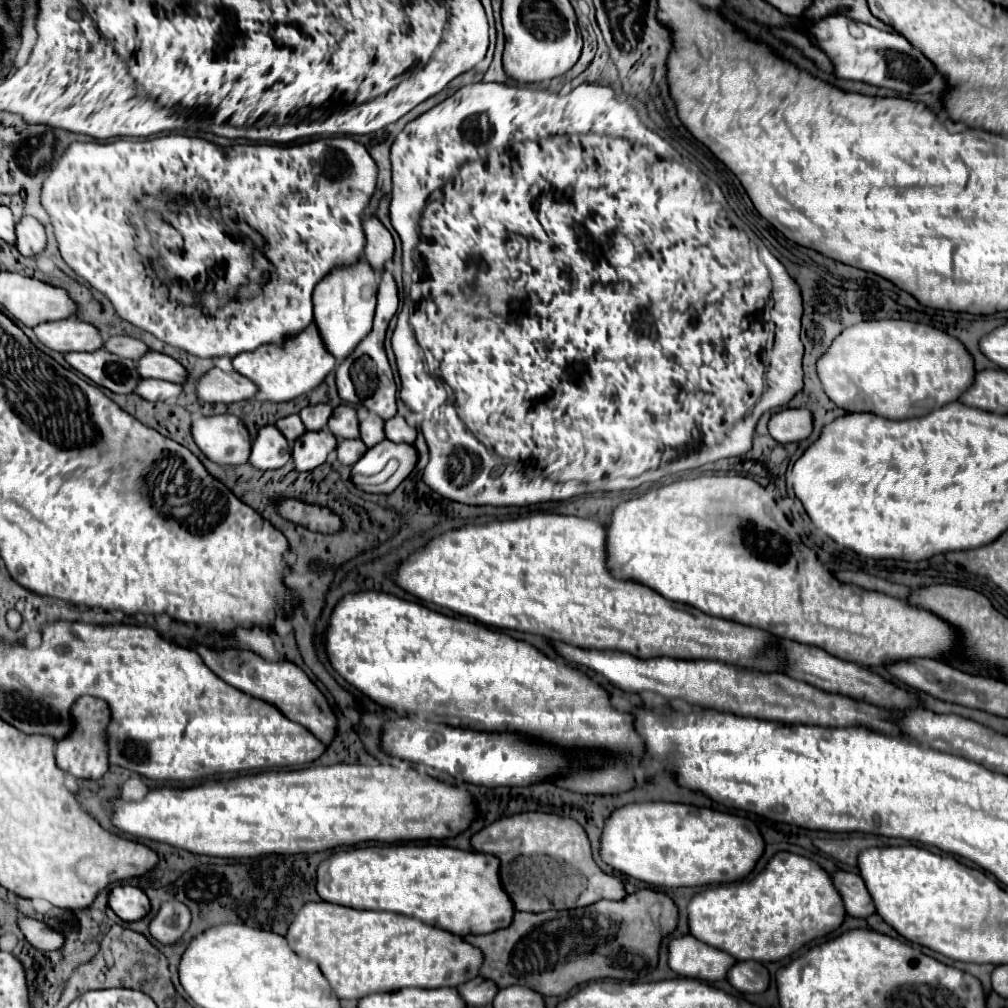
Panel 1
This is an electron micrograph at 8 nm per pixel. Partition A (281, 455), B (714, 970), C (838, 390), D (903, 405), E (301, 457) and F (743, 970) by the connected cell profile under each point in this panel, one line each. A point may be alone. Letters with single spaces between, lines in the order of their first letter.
A
B
C D
E
F

